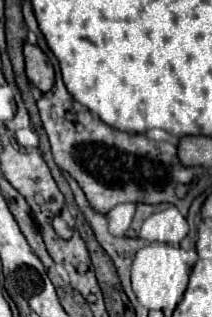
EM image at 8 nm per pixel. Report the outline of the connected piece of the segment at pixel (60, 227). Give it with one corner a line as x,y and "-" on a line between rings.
55,216
55,218
53,218
53,228
55,228
55,232
57,232
61,238
71,238
71,234
73,234
73,228
71,228
61,216

